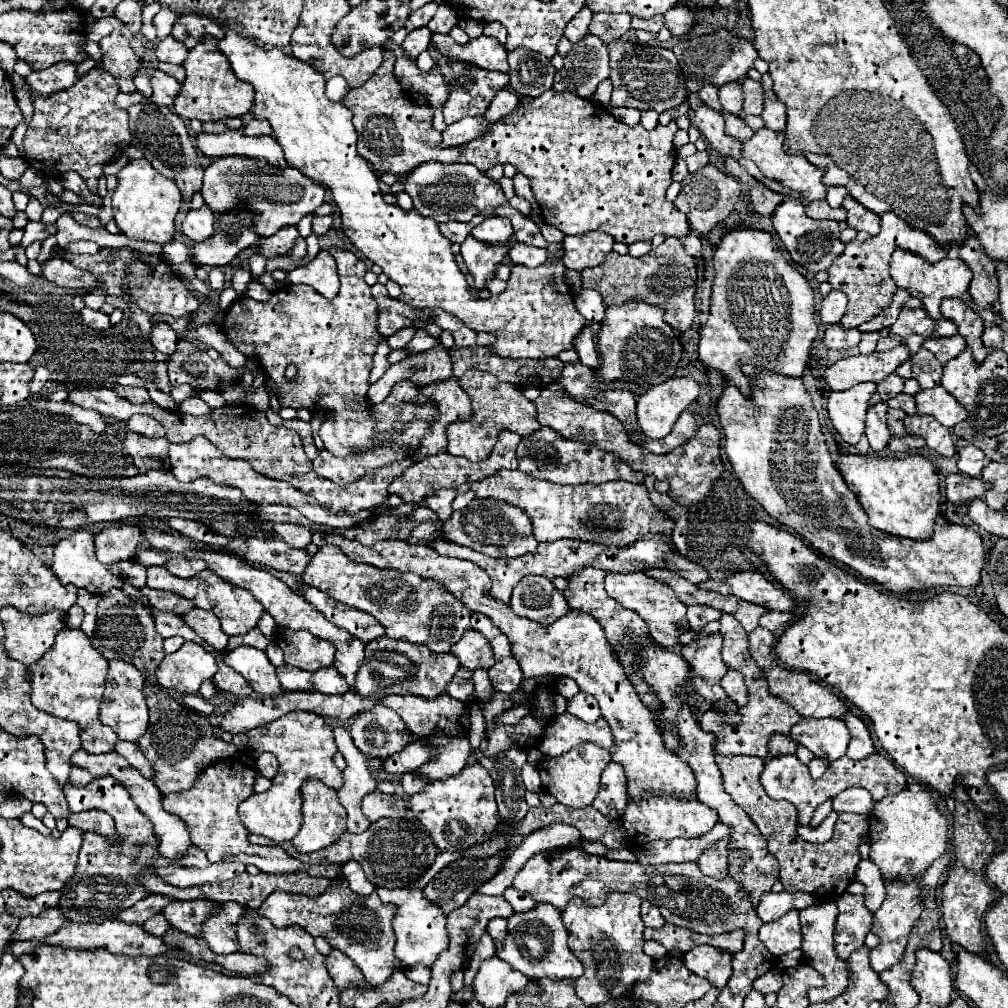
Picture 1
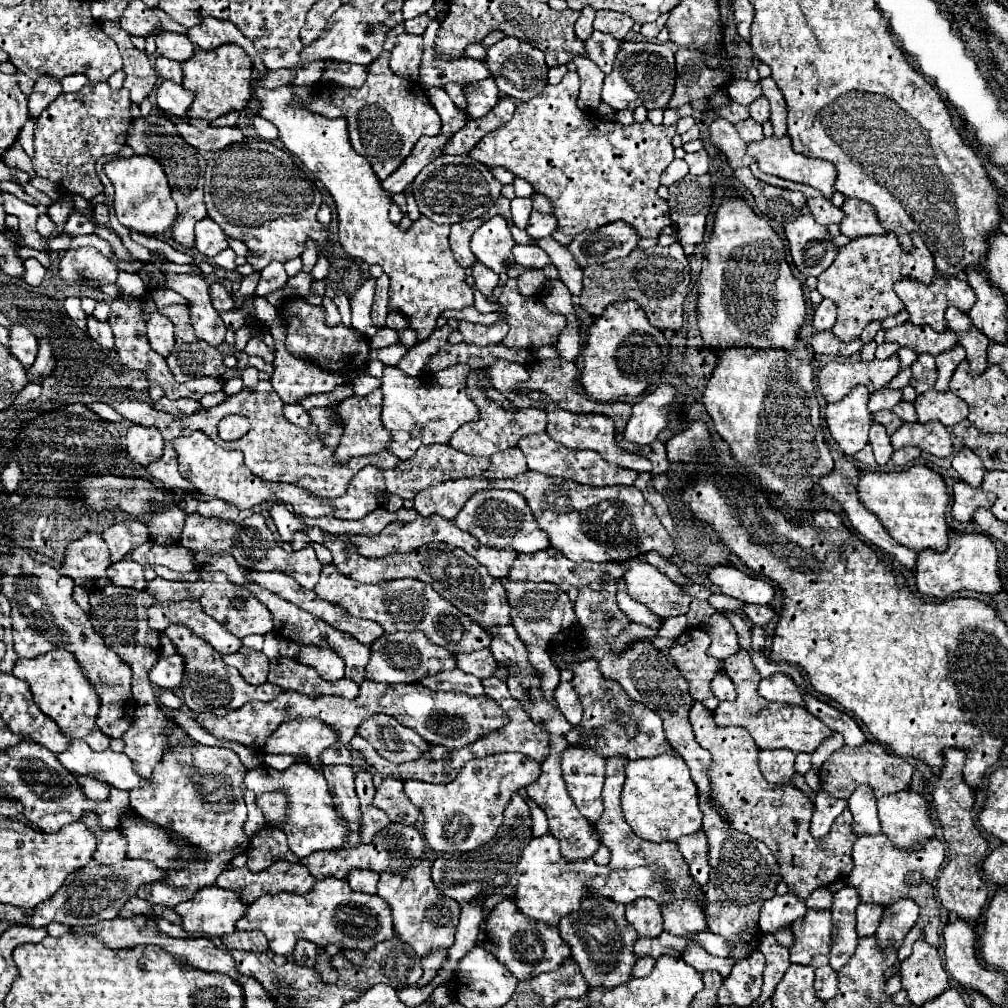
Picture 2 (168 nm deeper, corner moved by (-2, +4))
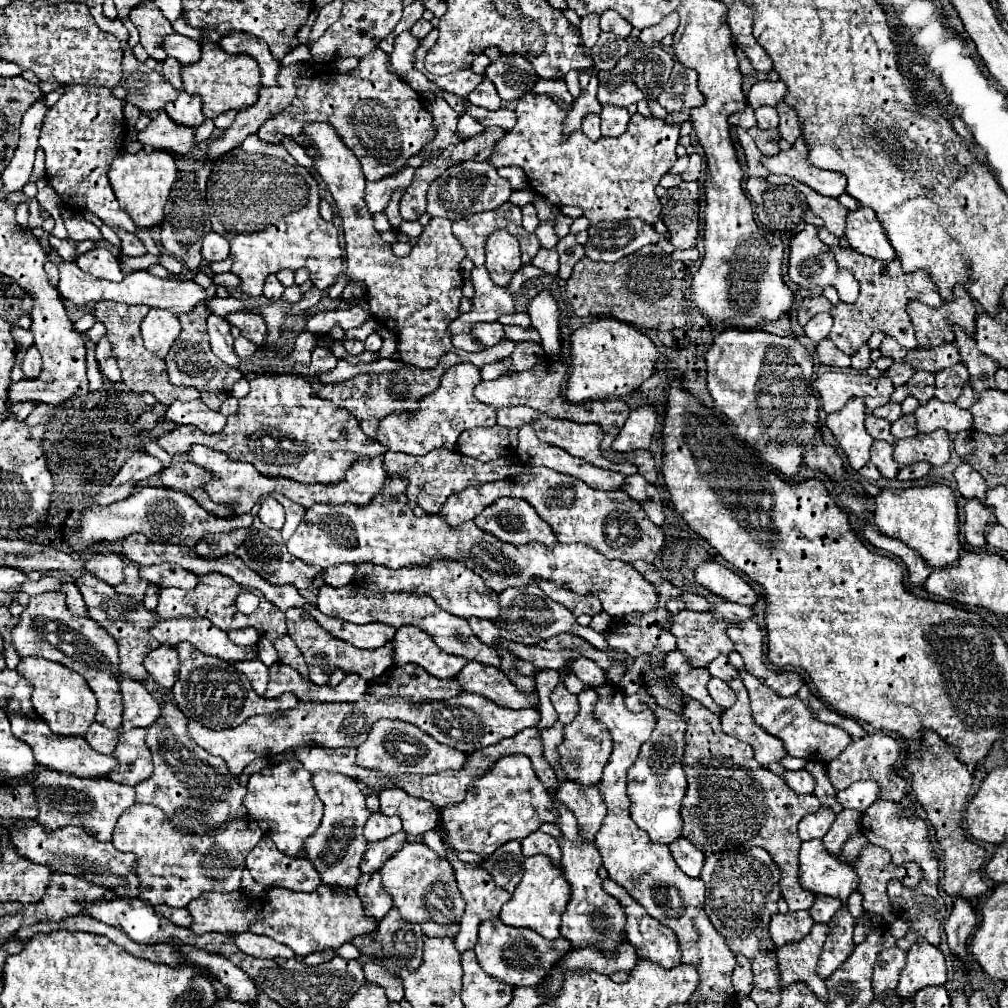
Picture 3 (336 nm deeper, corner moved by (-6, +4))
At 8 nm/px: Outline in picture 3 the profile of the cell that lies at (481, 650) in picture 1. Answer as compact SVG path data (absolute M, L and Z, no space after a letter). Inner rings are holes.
M468 661L466 667L456 675L462 691L478 693L496 705L508 709L526 709L538 705L538 693L522 693L518 687L498 669L488 669L486 665L478 665L478 661Z

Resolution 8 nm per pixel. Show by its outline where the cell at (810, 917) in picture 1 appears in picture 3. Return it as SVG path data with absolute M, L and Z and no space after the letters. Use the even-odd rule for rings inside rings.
M814 923L814 929L802 941L794 945L784 945L776 951L780 991L790 987L792 983L806 983L818 999L826 1001L828 997L826 983L816 975L816 963L826 941L826 933L828 925Z

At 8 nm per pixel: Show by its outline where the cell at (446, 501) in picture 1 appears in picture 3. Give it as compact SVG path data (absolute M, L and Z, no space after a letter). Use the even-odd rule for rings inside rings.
M524 465L522 473L506 481L494 481L490 485L478 485L474 489L464 489L462 493L450 497L442 507L446 521L454 527L464 521L478 517L488 505L500 497L518 497L528 501L536 513L550 523L560 543L584 543L606 555L608 559L620 559L632 563L642 559L652 563L664 547L664 533L656 527L644 513L644 509L630 499L624 491L598 491L588 487L576 477L562 475L548 467L531 467Z

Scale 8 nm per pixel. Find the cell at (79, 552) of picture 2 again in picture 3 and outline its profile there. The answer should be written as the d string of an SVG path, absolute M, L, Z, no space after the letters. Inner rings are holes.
M106 553L106 555L94 555L90 561L86 561L86 571L102 581L106 581L108 585L116 587L118 583L124 581L124 561L120 555L114 553Z

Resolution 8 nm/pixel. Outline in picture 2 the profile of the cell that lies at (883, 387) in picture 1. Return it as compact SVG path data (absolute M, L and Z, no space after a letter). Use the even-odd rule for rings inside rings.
M884 387L884 389L878 389L870 395L870 401L868 401L868 409L872 413L880 411L880 409L892 409L898 401L902 399L902 389L890 389L890 387Z

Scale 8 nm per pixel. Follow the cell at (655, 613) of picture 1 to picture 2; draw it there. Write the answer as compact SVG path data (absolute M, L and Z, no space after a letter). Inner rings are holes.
M622 577L616 579L616 587L618 587L616 589L616 603L630 617L630 621L638 623L638 625L644 625L644 627L648 627L648 629L652 629L652 631L658 633L660 627L662 627L662 623L664 623L664 619L658 617L654 611L650 611L644 603L632 599L628 595L628 591L626 591L626 581Z

